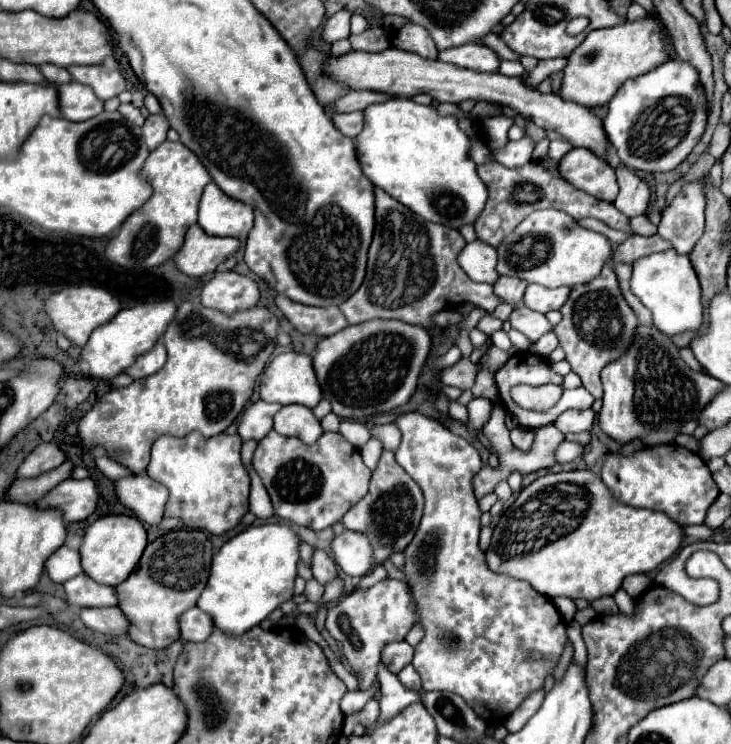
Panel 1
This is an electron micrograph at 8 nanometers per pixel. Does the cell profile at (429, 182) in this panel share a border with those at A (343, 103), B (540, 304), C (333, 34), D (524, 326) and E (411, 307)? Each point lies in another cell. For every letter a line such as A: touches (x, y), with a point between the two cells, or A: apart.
A: touches (378, 103)
B: apart
C: apart
D: apart
E: touches (414, 211)

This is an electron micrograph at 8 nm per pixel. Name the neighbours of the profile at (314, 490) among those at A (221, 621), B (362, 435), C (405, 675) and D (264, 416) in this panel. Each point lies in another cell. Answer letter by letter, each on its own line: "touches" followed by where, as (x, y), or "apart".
A: touches (285, 522)
B: touches (348, 441)
C: apart
D: touches (264, 436)

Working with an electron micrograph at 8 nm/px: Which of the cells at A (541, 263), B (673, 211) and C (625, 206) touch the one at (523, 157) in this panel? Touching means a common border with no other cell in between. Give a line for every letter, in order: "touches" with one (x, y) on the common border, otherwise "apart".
A: apart
B: apart
C: apart

